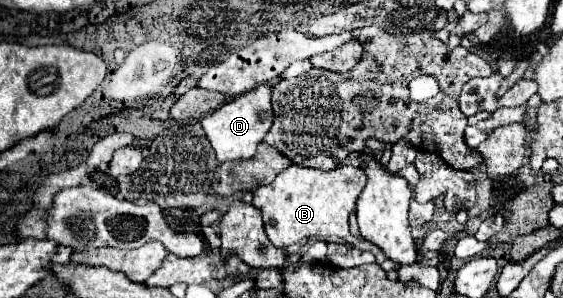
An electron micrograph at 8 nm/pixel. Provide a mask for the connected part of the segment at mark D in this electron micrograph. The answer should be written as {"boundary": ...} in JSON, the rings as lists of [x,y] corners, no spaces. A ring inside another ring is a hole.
{"boundary":[[[259,85],[253,91],[247,91],[245,95],[239,95],[237,99],[225,103],[217,111],[205,115],[201,119],[201,127],[205,129],[215,153],[217,161],[235,161],[235,159],[245,159],[253,157],[257,151],[257,145],[263,141],[265,133],[273,125],[273,107],[271,107],[271,87]]]}

